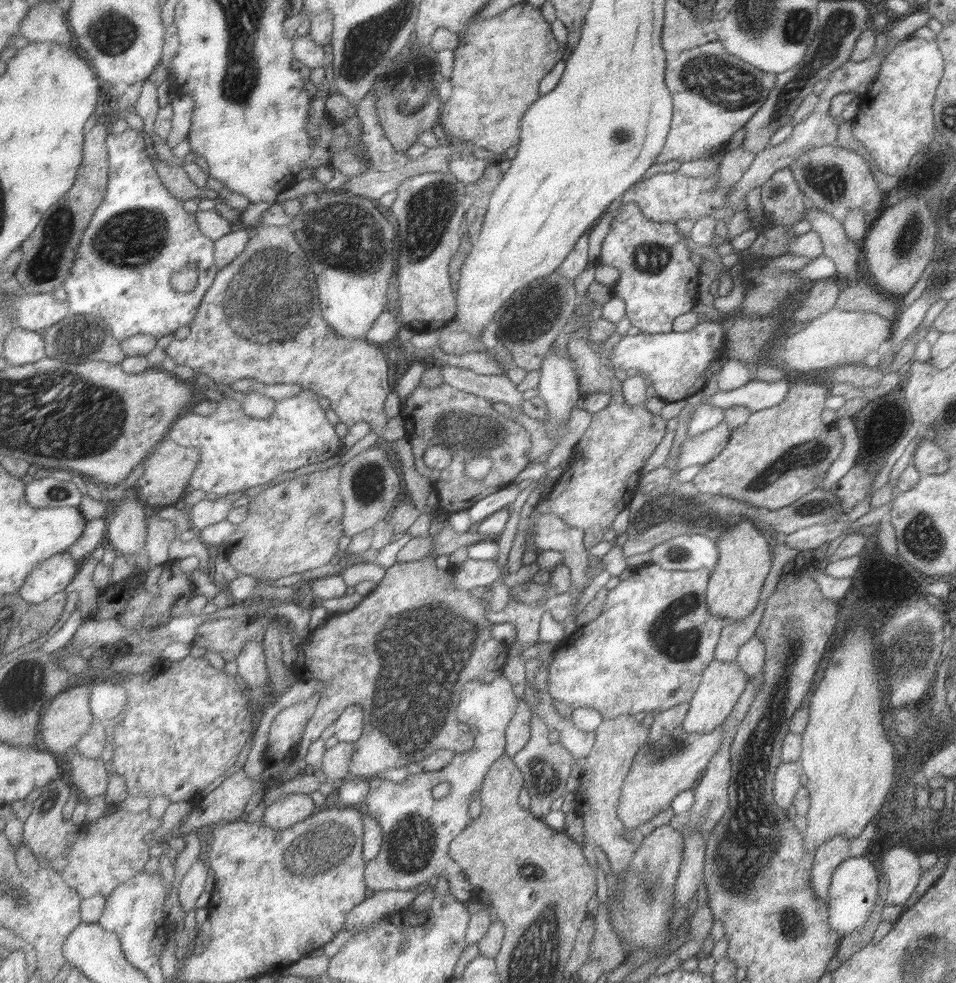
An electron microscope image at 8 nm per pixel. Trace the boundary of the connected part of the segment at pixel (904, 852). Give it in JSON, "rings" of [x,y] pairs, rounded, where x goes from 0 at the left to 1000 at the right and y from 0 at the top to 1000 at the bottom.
{"rings":[[[928,863],[922,871],[915,873],[915,879],[924,885],[930,897],[926,922],[945,922],[965,889],[959,869],[949,863]]]}

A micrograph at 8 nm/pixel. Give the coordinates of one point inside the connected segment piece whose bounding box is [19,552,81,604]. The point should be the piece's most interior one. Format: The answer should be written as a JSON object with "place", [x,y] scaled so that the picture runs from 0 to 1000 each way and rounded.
{"place":[53,588]}

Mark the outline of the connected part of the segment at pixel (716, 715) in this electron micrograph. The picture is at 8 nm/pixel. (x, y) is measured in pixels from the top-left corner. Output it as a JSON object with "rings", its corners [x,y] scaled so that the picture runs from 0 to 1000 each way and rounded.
{"rings":[[[746,671],[740,678],[740,682],[735,684],[733,696],[721,714],[721,722],[719,722],[717,732],[712,737],[712,745],[717,745],[717,747],[727,747],[727,745],[729,747],[742,747],[742,745],[746,745],[750,739],[754,739],[760,732],[769,714],[779,704],[779,698],[781,698],[781,686],[775,684],[771,673]]]}

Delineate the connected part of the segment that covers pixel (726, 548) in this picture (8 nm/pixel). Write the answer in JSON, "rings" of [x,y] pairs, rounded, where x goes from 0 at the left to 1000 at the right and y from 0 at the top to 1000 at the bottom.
{"rings":[[[775,527],[773,533],[765,535],[750,551],[752,570],[748,580],[744,580],[742,596],[740,596],[740,621],[744,627],[752,627],[758,635],[777,633],[783,629],[792,616],[792,608],[798,600],[798,592],[802,588],[806,576],[806,555],[800,545],[788,535],[783,527]]]}

